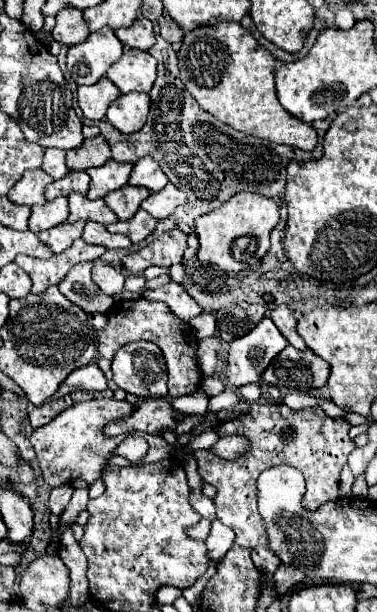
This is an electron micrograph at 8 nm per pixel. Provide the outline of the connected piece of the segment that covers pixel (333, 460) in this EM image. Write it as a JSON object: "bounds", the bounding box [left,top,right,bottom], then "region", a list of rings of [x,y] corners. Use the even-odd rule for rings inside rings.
{"bounds":[194,401,354,549],"region":[[[254,401],[248,403],[250,411],[230,419],[222,421],[216,427],[218,437],[236,433],[252,439],[252,449],[248,449],[240,459],[226,461],[218,455],[212,455],[210,449],[198,449],[194,451],[194,457],[198,461],[200,477],[214,485],[218,489],[214,503],[218,509],[218,519],[232,527],[236,533],[236,543],[248,549],[254,549],[256,545],[266,545],[266,529],[262,523],[262,517],[256,509],[256,479],[258,475],[276,465],[292,465],[302,471],[306,479],[306,495],[302,499],[302,505],[306,509],[318,509],[326,501],[340,499],[338,487],[340,487],[340,471],[346,465],[346,457],[354,451],[354,441],[350,439],[350,423],[344,419],[332,419],[324,411],[312,411],[302,409],[294,411],[286,407],[284,403],[266,403],[266,401]],[[292,425],[296,427],[296,439],[292,443],[282,441],[282,431]]]}

